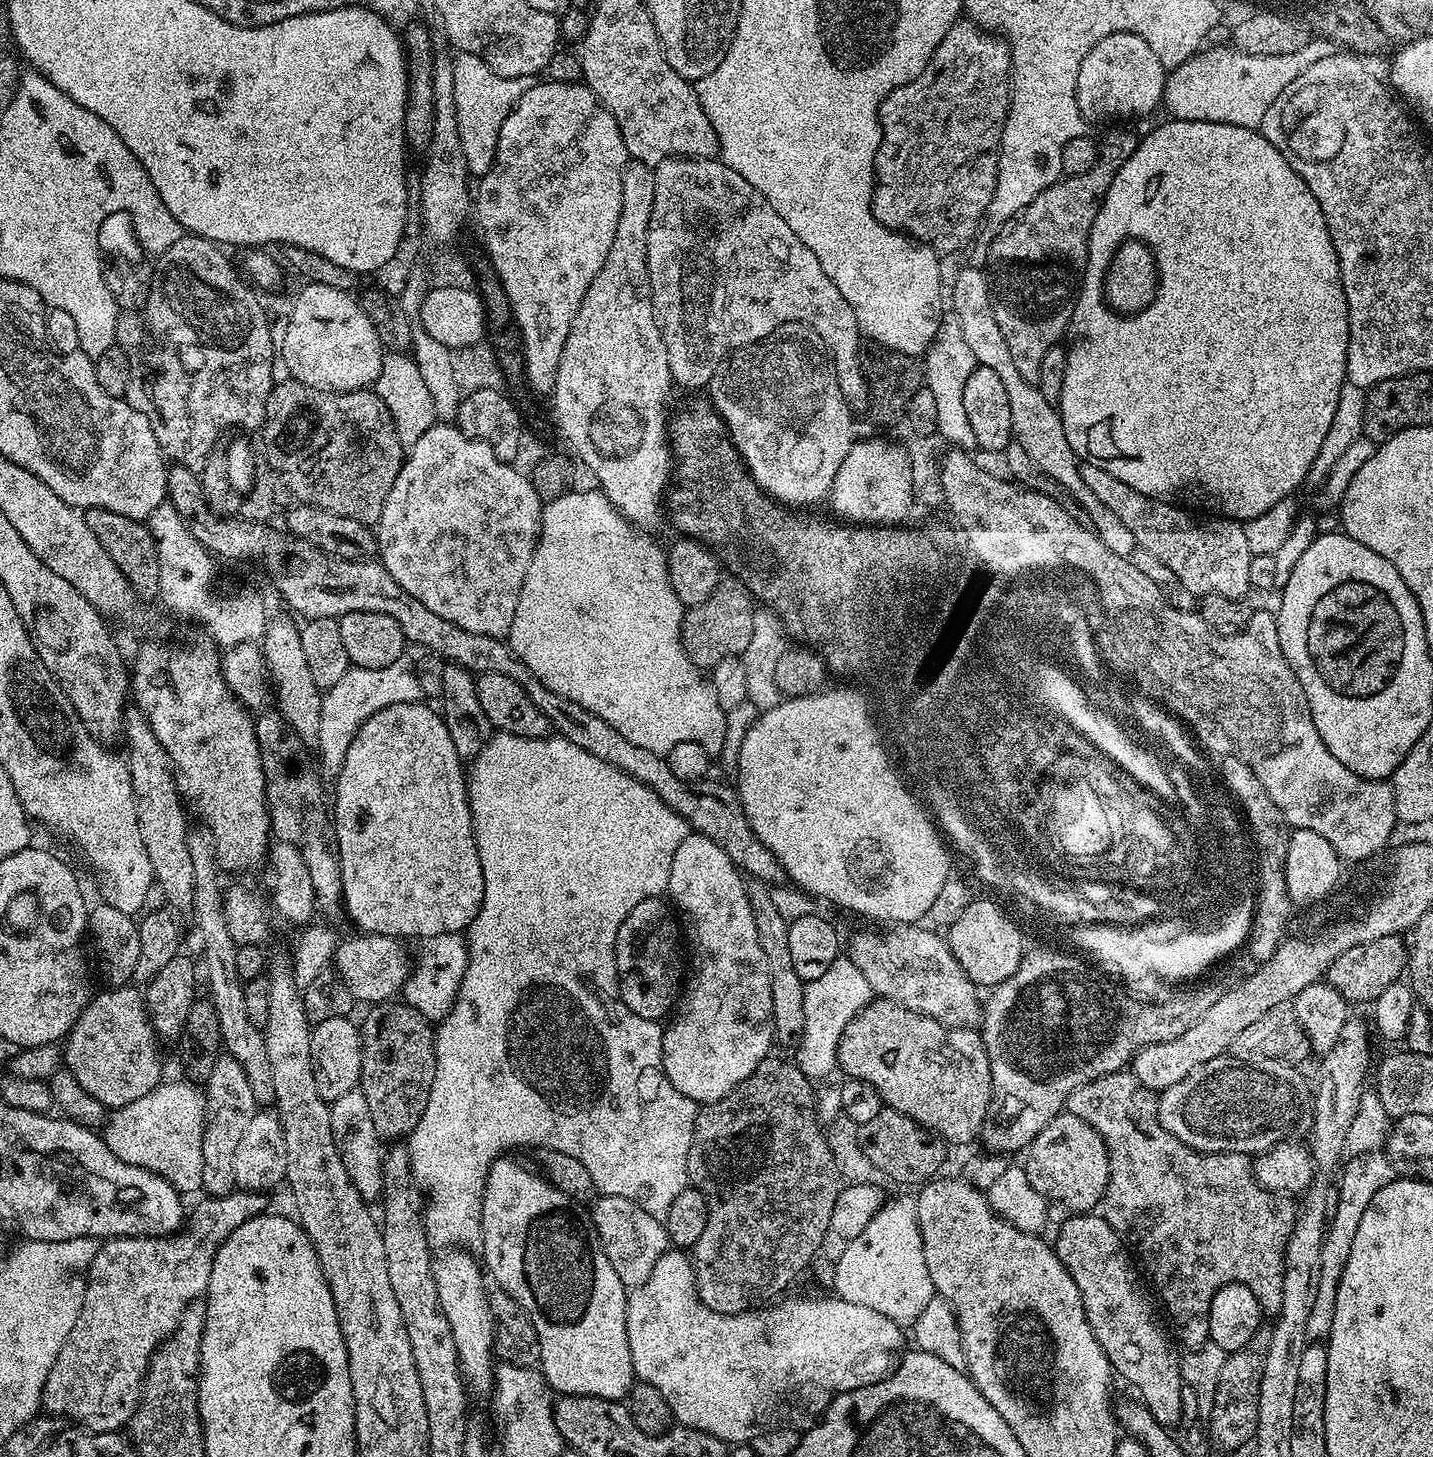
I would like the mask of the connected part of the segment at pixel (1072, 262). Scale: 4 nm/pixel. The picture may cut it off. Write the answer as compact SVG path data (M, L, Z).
M1116 128L1104 144L1099 145L1099 156L1092 168L1084 174L1067 176L1042 190L1013 220L999 225L996 237L988 248L988 268L986 275L992 290L992 309L994 318L1002 330L1002 338L1006 338L1006 346L1010 346L1010 354L1014 358L1014 366L1018 366L1018 374L1022 378L1035 381L1038 369L1042 366L1042 354L1050 350L1050 346L1061 343L1063 332L1069 331L1072 323L1072 312L1076 308L1076 297L1080 294L1080 285L1084 282L1084 271L1088 265L1088 239L1094 226L1094 218L1106 198L1106 190L1110 190L1110 182L1114 182L1114 174L1134 154L1138 136L1128 128Z

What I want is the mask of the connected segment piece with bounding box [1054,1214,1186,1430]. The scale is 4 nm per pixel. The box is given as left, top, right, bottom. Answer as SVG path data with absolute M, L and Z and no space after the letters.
M1100 1214L1069 1215L1057 1232L1060 1233L1054 1239L1056 1257L1068 1268L1070 1278L1074 1278L1078 1286L1078 1294L1082 1294L1088 1325L1094 1338L1098 1338L1098 1346L1102 1346L1106 1358L1112 1363L1113 1373L1136 1387L1139 1403L1148 1408L1162 1427L1175 1429L1184 1412L1186 1393L1180 1374L1181 1357L1172 1349L1173 1341L1164 1337L1156 1321L1153 1297L1147 1287L1144 1289L1140 1285L1141 1273L1125 1241Z

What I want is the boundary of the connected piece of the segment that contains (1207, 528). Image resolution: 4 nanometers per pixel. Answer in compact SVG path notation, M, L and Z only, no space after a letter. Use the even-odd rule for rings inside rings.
M1087 462L1080 464L1080 473L1082 482L1086 482L1093 494L1124 523L1126 530L1134 534L1137 545L1164 562L1195 597L1222 594L1239 600L1249 595L1252 551L1246 543L1246 530L1241 521L1227 518L1199 520L1196 517L1199 515L1175 503L1138 494L1134 486L1118 482L1114 474L1106 474L1106 470Z

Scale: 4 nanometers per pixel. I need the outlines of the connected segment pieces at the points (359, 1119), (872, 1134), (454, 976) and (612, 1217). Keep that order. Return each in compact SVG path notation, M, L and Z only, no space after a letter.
M353 1090L342 1094L342 1098L331 1101L330 1107L332 1110L330 1126L334 1134L334 1146L338 1146L342 1166L346 1166L346 1174L350 1174L350 1182L354 1182L354 1190L358 1190L358 1194L362 1194L364 1200L379 1201L384 1195L382 1141L374 1130L374 1118L370 1118L370 1106L366 1102L364 1093Z
M881 1107L870 1122L859 1125L858 1142L870 1162L885 1172L887 1179L896 1184L916 1184L923 1186L941 1171L949 1145L937 1132L931 1132L926 1126L898 1114L898 1110Z
M459 932L423 937L419 941L418 970L409 971L400 994L403 1003L414 1006L428 1020L439 1022L449 1015L468 965L467 939Z
M600 1196L591 1205L590 1215L602 1250L606 1258L610 1258L610 1266L614 1266L614 1274L618 1274L625 1289L642 1286L646 1278L650 1278L650 1272L654 1270L658 1258L662 1258L662 1254L669 1251L670 1241L663 1223L639 1208L633 1200L617 1196Z

